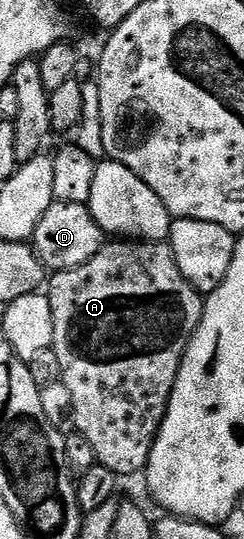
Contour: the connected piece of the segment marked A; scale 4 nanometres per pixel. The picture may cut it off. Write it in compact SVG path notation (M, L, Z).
M135 240L109 241L86 264L73 270L55 271L47 279L46 293L54 312L51 353L56 354L72 401L75 433L86 436L97 463L110 468L110 472L117 476L143 475L166 416L180 361L204 315L205 299L178 272L174 252L167 242Z

